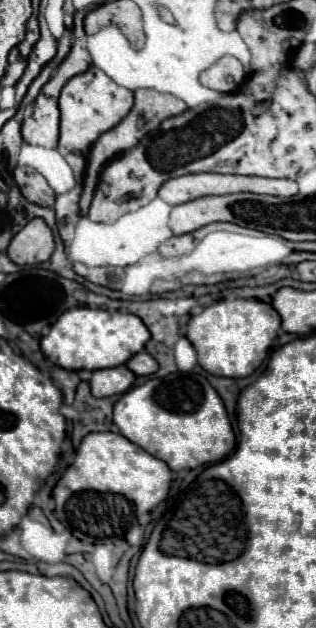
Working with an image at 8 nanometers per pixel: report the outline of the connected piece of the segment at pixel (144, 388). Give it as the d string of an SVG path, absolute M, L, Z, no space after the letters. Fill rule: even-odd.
M194 373L152 377L128 389L114 405L114 423L126 439L166 461L172 471L216 463L226 459L236 447L236 437L220 395L202 375Z

